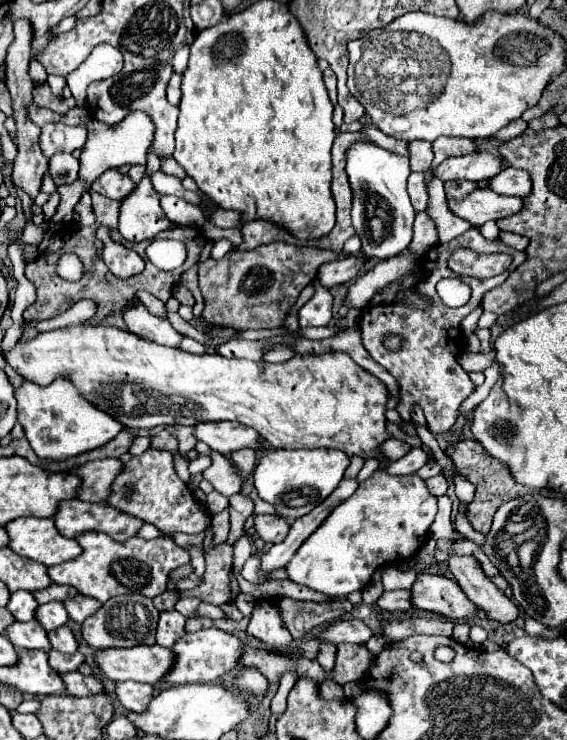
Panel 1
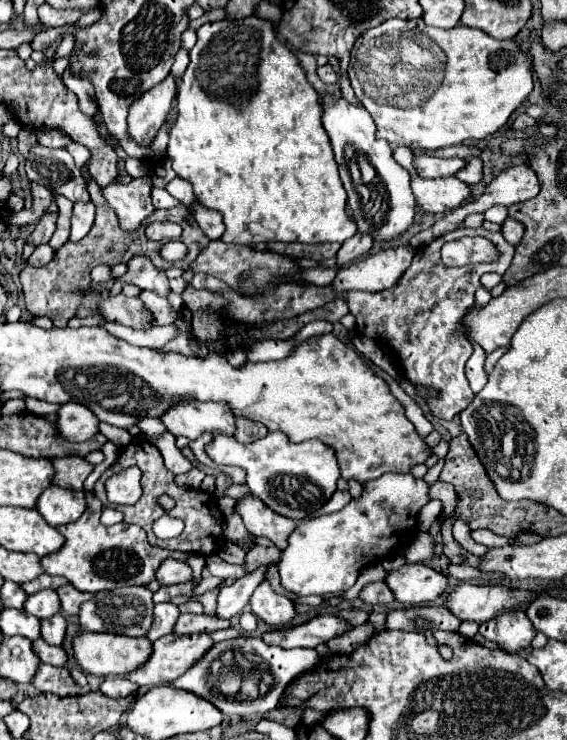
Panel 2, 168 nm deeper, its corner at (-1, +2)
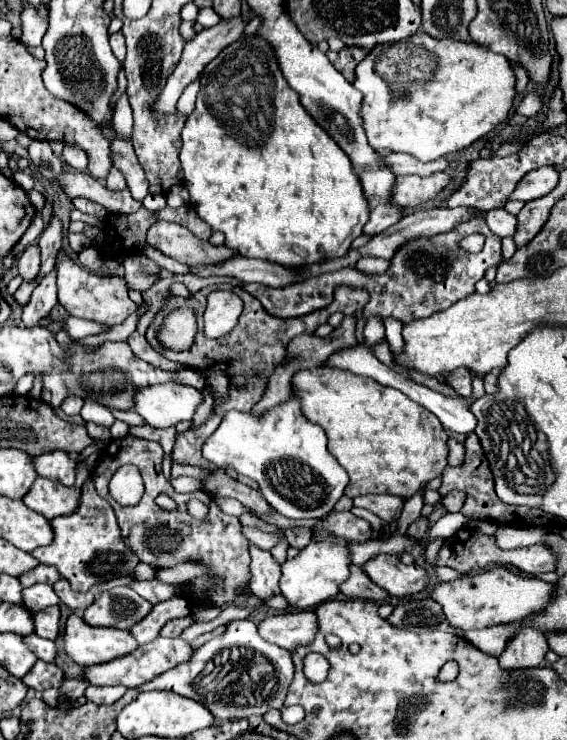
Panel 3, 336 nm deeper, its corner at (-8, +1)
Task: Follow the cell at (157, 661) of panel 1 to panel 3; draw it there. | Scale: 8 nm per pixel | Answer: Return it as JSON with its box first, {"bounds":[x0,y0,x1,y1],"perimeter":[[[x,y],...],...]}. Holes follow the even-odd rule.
{"bounds":[64,615,138,667],"perimeter":[[[72,615],[66,621],[64,641],[68,657],[84,667],[108,663],[138,649],[138,641],[130,631],[116,627],[90,627],[80,615]]]}

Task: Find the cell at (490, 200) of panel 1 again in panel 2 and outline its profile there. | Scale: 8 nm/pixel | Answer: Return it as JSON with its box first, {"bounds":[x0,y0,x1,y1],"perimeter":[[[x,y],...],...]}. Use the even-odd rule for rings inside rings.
{"bounds":[411,176,471,214],"perimeter":[[[417,176],[417,178],[411,178],[411,190],[413,190],[417,206],[433,214],[445,214],[465,204],[471,194],[469,186],[457,180],[455,176],[431,178],[431,180]]]}

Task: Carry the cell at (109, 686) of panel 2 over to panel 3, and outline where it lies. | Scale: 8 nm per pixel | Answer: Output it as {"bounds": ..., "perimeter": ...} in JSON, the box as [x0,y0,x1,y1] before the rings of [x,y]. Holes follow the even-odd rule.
{"bounds":[86,685,128,705],"perimeter":[[[90,685],[86,689],[86,699],[88,701],[94,701],[98,705],[112,705],[116,703],[128,689],[124,689],[122,685],[120,687],[96,687],[96,685]]]}

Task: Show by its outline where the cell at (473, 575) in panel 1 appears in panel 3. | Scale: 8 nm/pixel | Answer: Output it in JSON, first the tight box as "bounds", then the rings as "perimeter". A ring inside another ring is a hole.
{"bounds":[498,625,548,669],"perimeter":[[[520,625],[520,629],[516,629],[516,635],[508,641],[506,649],[498,657],[498,661],[500,665],[504,665],[504,669],[538,667],[544,661],[546,651],[548,643],[544,633],[532,625]]]}

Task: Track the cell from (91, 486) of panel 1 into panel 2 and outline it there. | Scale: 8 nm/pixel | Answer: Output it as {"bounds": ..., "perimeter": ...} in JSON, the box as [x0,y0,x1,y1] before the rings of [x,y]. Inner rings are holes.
{"bounds":[51,456,93,490],"perimeter":[[[79,456],[53,458],[51,464],[55,468],[53,484],[57,484],[61,488],[69,488],[69,490],[81,490],[85,478],[93,472],[93,466]]]}

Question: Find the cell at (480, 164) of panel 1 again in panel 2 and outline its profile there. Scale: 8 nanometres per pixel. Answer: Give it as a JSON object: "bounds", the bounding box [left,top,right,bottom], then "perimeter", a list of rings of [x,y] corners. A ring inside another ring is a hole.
{"bounds":[413,156,465,178],"perimeter":[[[415,156],[413,158],[415,172],[421,178],[439,178],[439,176],[453,176],[457,170],[465,166],[461,158],[435,158],[435,156]]]}

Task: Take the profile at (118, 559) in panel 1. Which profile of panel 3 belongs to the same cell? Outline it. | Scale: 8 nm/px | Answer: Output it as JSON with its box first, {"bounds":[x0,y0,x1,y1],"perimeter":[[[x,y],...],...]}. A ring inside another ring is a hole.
{"bounds":[32,477,140,591],"perimeter":[[[88,477],[82,487],[80,511],[68,517],[52,519],[52,529],[54,529],[52,545],[44,549],[36,549],[32,551],[32,555],[44,565],[54,565],[60,571],[60,575],[70,581],[74,591],[88,591],[94,585],[128,577],[134,573],[136,565],[140,563],[136,553],[124,543],[120,535],[114,509],[106,499],[102,499],[96,493],[92,477]]]}

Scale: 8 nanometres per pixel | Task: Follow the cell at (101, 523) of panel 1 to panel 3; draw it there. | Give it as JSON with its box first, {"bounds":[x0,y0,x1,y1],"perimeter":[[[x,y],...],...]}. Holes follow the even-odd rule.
{"bounds":[24,477,80,519],"perimeter":[[[38,477],[24,497],[24,503],[46,519],[70,515],[80,507],[80,487],[66,487],[56,481]]]}

